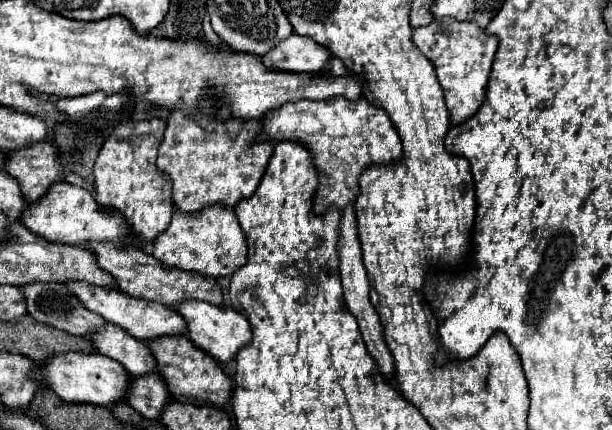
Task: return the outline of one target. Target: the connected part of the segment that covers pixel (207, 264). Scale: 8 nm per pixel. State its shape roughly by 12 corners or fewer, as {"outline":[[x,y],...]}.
{"outline":[[176,208],[154,238],[162,264],[230,276],[246,262],[234,208]]}

